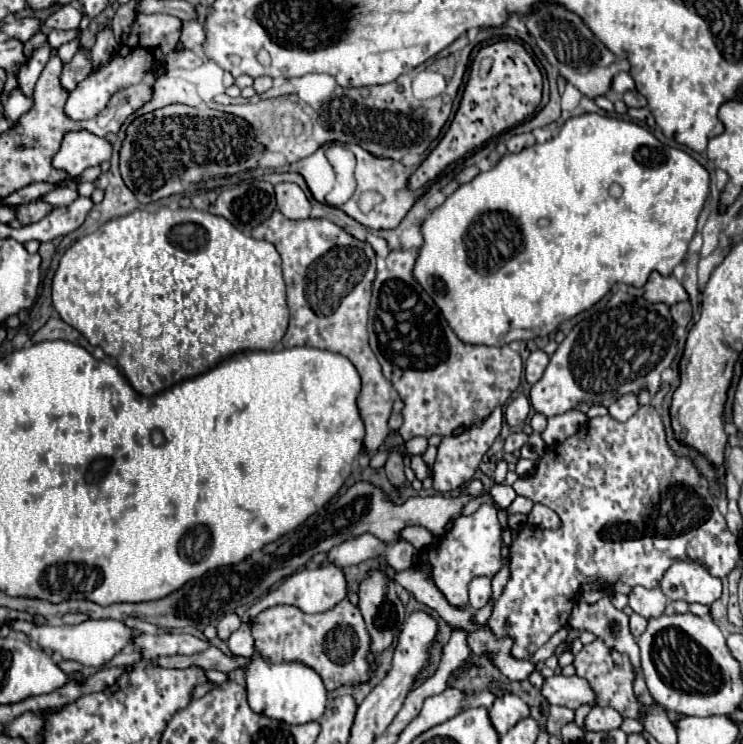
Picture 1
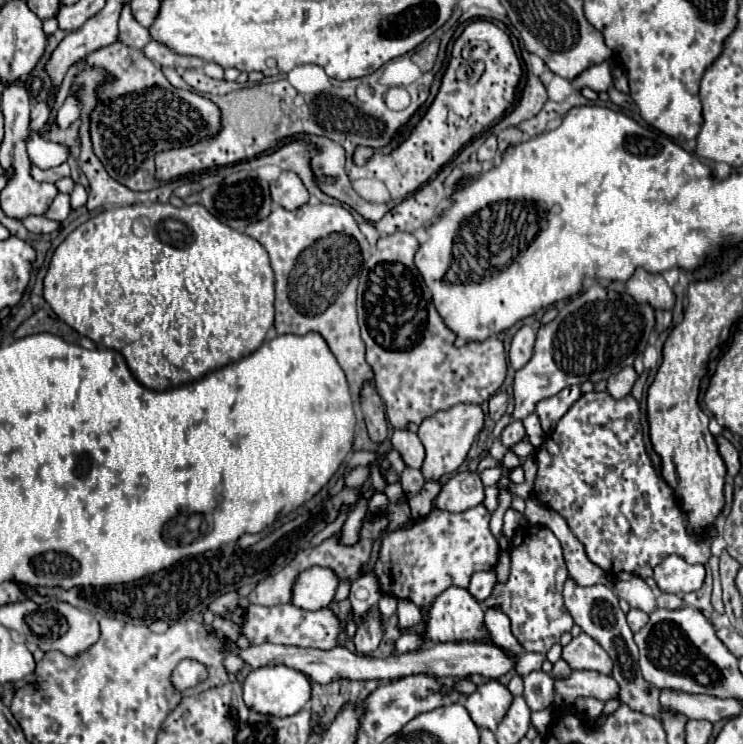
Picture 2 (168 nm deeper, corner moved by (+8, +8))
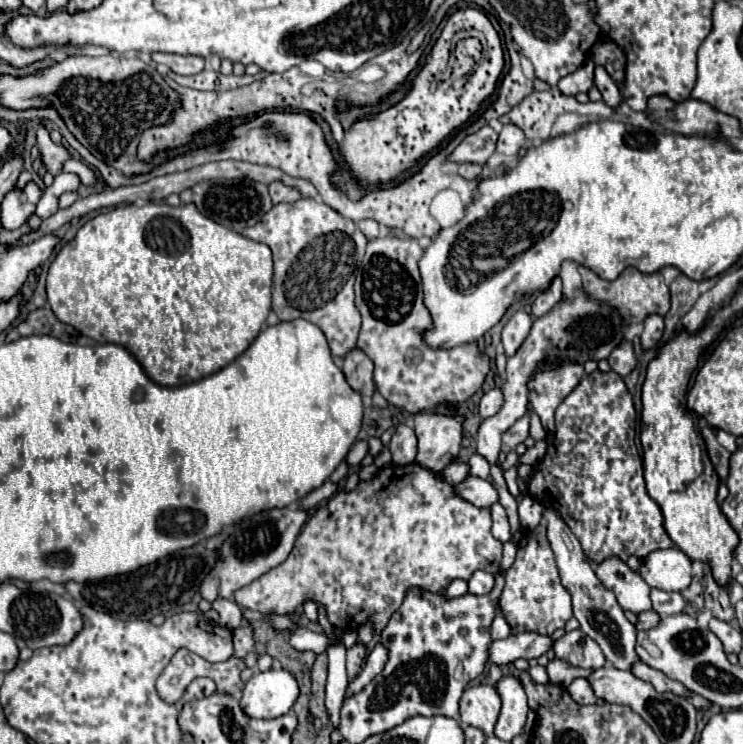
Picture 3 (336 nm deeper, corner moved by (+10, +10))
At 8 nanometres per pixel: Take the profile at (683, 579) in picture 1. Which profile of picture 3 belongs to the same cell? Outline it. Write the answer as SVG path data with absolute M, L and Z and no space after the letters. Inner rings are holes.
M679 548L657 550L641 562L639 574L651 588L681 592L693 580L691 558Z

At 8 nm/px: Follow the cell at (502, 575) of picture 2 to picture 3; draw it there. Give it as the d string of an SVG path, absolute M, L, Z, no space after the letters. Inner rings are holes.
M497 606L497 616L495 616L493 626L491 626L491 638L493 638L493 640L497 640L497 638L505 638L505 636L509 636L509 634L511 634L511 628L509 628L507 620L503 618L501 608Z

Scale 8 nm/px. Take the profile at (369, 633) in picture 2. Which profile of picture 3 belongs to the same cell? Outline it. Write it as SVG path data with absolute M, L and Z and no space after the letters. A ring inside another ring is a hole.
M357 642L355 646L351 646L347 650L347 674L349 674L349 678L355 678L359 674L365 658L367 658L367 648L363 642Z

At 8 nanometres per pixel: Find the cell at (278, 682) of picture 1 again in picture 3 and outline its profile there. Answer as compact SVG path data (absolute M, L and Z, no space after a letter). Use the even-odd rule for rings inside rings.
M269 668L251 676L245 684L241 708L251 718L279 718L293 708L297 698L295 676L283 668Z

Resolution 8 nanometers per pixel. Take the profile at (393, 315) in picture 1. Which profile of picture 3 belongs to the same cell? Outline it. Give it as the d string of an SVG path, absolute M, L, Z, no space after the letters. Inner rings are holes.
M375 238L369 240L367 254L355 274L355 306L363 318L357 348L375 364L375 384L379 394L389 406L409 414L445 402L465 402L481 390L489 374L489 356L479 350L477 342L435 350L423 340L423 334L433 330L433 320L423 304L423 286L417 268L421 254L423 250L413 238Z

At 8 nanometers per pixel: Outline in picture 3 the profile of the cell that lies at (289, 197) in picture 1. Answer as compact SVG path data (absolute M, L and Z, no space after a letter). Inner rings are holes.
M275 180L275 182L269 184L269 196L271 196L273 204L279 204L279 202L295 202L303 194L295 186L287 186L287 184Z

